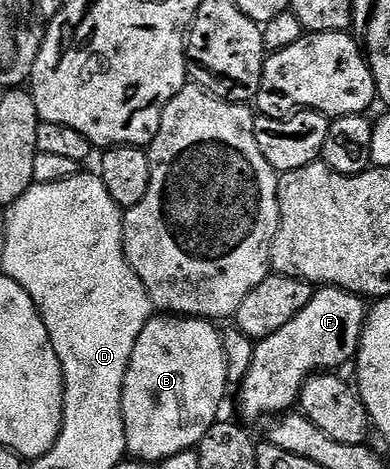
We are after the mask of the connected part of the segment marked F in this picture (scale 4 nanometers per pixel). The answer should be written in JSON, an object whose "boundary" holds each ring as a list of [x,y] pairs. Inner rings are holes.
{"boundary":[[[338,287],[314,290],[307,309],[299,317],[291,317],[279,333],[260,340],[254,346],[251,369],[243,377],[243,385],[236,392],[240,418],[265,419],[268,415],[280,417],[298,406],[301,390],[309,376],[341,369],[356,356],[365,328],[367,303],[360,295],[352,295]]]}

